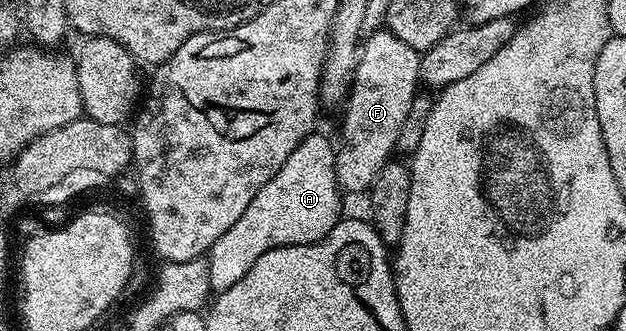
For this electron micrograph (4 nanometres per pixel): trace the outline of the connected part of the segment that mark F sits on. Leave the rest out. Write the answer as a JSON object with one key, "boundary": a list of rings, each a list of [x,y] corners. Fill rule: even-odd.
{"boundary":[[[387,30],[371,33],[363,41],[343,109],[344,145],[339,145],[336,154],[336,181],[345,193],[363,193],[371,188],[374,178],[393,155],[402,122],[406,122],[406,114],[410,114],[418,95],[420,58],[421,53]]]}

